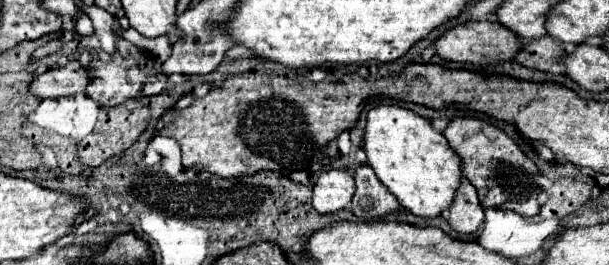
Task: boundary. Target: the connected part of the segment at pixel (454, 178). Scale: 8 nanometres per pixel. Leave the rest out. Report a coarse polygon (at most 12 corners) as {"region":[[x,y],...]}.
{"region":[[368,112],[364,150],[402,208],[440,216],[462,160],[430,120]]}

